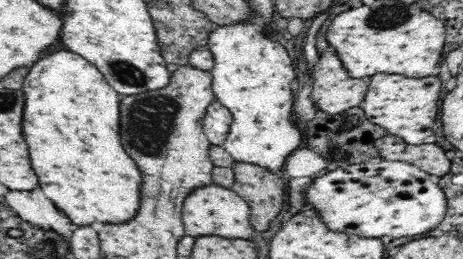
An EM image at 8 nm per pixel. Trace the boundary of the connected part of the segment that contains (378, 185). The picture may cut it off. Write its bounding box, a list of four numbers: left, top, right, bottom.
[304,157,447,239]

